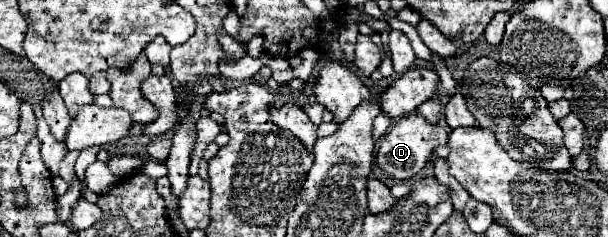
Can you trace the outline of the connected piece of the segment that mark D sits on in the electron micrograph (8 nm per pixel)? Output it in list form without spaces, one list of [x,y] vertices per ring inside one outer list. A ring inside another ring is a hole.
[[[408,114],[408,116],[402,116],[388,134],[382,136],[380,140],[380,148],[376,152],[376,166],[388,176],[388,178],[394,178],[394,180],[410,180],[414,178],[428,162],[432,150],[440,144],[446,144],[448,142],[448,132],[438,126],[438,124],[430,124],[426,122],[420,114]]]

